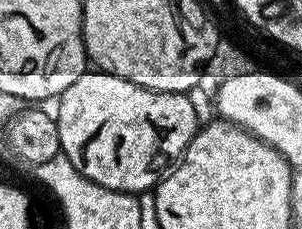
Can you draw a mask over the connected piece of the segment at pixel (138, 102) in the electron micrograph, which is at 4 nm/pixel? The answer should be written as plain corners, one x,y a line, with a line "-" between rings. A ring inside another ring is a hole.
86,70
56,101
55,119
61,143
60,155
65,156
83,178
116,192
140,194
161,183
161,177
176,165
193,141
199,127
197,108
183,92
156,92
110,72

